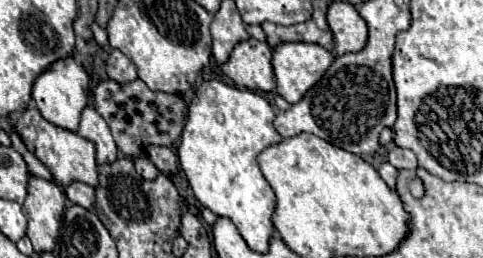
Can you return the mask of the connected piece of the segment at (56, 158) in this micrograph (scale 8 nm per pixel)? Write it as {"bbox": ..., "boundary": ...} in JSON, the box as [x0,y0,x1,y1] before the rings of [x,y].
{"bbox":[16,104,98,188],"boundary":[[[30,104],[24,114],[20,116],[20,120],[16,122],[16,128],[24,128],[26,124],[34,124],[34,128],[38,128],[38,140],[34,142],[34,152],[38,152],[38,160],[52,172],[54,180],[60,184],[60,186],[68,186],[72,182],[84,182],[92,188],[98,186],[98,164],[96,164],[96,148],[90,140],[74,134],[74,132],[68,132],[68,130],[62,130],[50,122],[46,122],[38,108],[34,104]]]}

